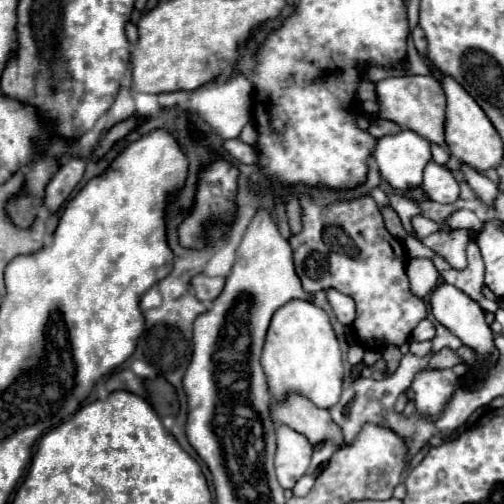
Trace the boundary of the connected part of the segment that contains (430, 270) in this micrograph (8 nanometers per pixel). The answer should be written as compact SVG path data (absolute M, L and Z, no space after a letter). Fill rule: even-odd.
M411 259L407 265L407 277L411 293L417 297L427 297L439 279L439 273L429 259Z

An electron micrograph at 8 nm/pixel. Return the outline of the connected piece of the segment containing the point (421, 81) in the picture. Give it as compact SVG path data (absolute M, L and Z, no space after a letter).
M401 75L401 77L387 77L375 83L375 95L379 105L379 117L395 121L421 137L445 145L443 141L443 119L445 119L445 95L441 93L441 85L433 75Z

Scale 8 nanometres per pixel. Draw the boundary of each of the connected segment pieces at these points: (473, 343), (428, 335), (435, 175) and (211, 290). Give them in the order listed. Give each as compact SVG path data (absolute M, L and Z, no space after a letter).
M441 283L439 287L435 287L431 291L431 297L429 297L429 303L431 303L431 313L433 317L445 325L447 329L451 329L461 341L463 345L471 347L475 353L479 355L489 355L493 351L493 331L489 329L489 325L485 323L485 313L483 309L471 299L467 297L461 289L457 289L455 285L451 283Z
M423 319L419 321L419 325L413 329L411 333L411 339L409 341L429 341L435 337L435 327L429 319Z
M433 159L425 167L421 189L431 201L437 201L437 203L453 203L459 197L459 183L451 175L451 171L443 165L437 165Z
M195 275L191 279L193 295L199 301L213 301L225 285L225 277L207 277L207 275Z

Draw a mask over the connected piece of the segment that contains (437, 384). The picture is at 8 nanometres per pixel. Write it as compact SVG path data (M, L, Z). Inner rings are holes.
M421 369L411 383L417 411L431 417L437 415L451 399L455 387L457 375L453 369Z

